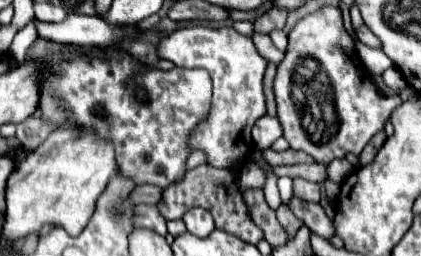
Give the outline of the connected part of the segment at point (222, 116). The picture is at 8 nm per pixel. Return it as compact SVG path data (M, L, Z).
M190 26L166 36L158 46L158 54L178 68L204 68L212 78L212 108L208 118L194 130L190 146L204 150L208 164L214 168L226 168L230 162L246 158L246 154L254 150L250 130L254 122L266 114L262 78L268 60L258 54L252 38L238 34L233 27Z

